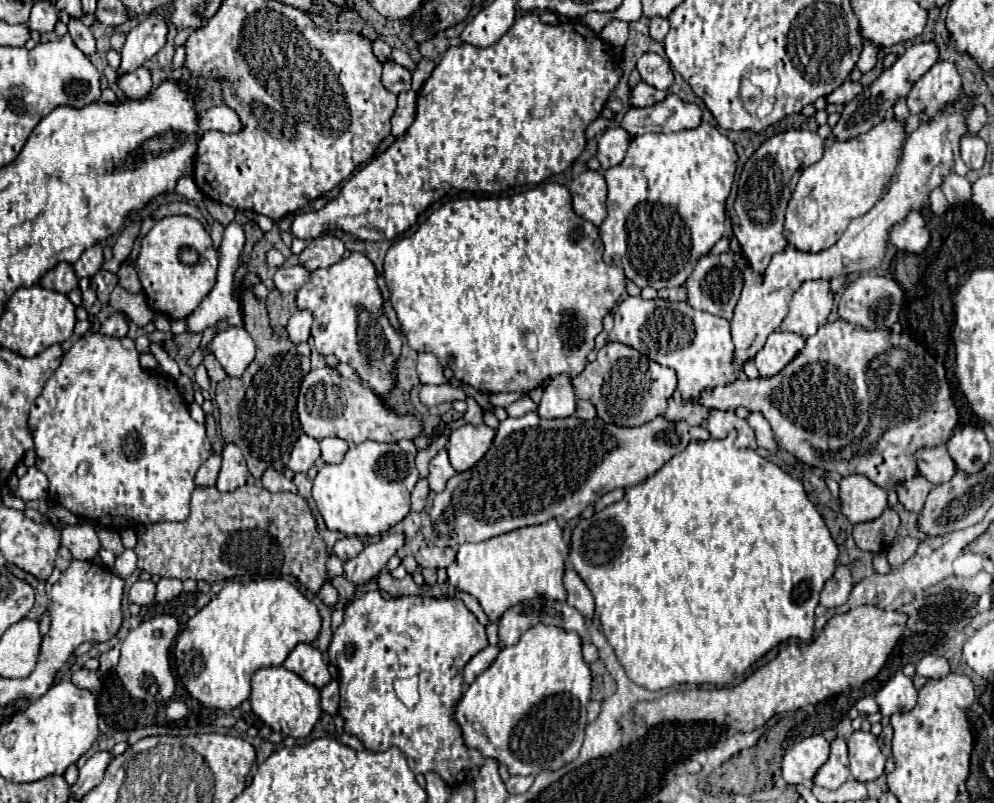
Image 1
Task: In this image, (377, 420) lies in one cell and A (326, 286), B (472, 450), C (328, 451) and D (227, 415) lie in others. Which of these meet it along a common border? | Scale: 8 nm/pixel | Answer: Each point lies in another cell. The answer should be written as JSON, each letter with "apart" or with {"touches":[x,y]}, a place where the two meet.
{"A":{"touches":[373,392]},"B":"apart","C":{"touches":[336,436]},"D":{"touches":[297,400]}}

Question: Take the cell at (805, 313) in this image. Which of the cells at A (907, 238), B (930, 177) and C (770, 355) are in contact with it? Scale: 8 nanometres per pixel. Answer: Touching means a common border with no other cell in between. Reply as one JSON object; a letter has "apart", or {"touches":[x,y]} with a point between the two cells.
{"A":"apart","B":{"touches":[795,292]},"C":{"touches":[792,332]}}

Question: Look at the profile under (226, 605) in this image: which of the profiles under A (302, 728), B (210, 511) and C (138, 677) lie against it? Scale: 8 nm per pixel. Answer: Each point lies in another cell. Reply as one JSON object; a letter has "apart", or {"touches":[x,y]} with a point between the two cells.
{"A":{"touches":[254,672]},"B":{"touches":[252,579]},"C":{"touches":[172,655]}}

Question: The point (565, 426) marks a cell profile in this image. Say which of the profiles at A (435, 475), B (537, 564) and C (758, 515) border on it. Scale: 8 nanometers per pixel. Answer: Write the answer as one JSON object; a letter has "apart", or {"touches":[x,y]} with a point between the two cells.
{"A":{"touches":[446,483]},"B":{"touches":[508,532]},"C":{"touches":[660,467]}}

